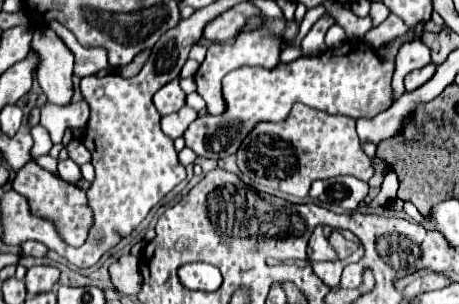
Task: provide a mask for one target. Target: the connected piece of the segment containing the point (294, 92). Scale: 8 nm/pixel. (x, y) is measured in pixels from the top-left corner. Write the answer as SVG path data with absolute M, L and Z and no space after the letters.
M345 40L337 50L325 50L319 56L301 56L293 64L281 62L273 70L239 68L223 80L225 112L221 116L199 116L183 138L197 156L221 160L239 150L239 144L255 124L287 120L297 102L327 114L373 118L393 104L393 70L395 62L381 58L363 40Z

